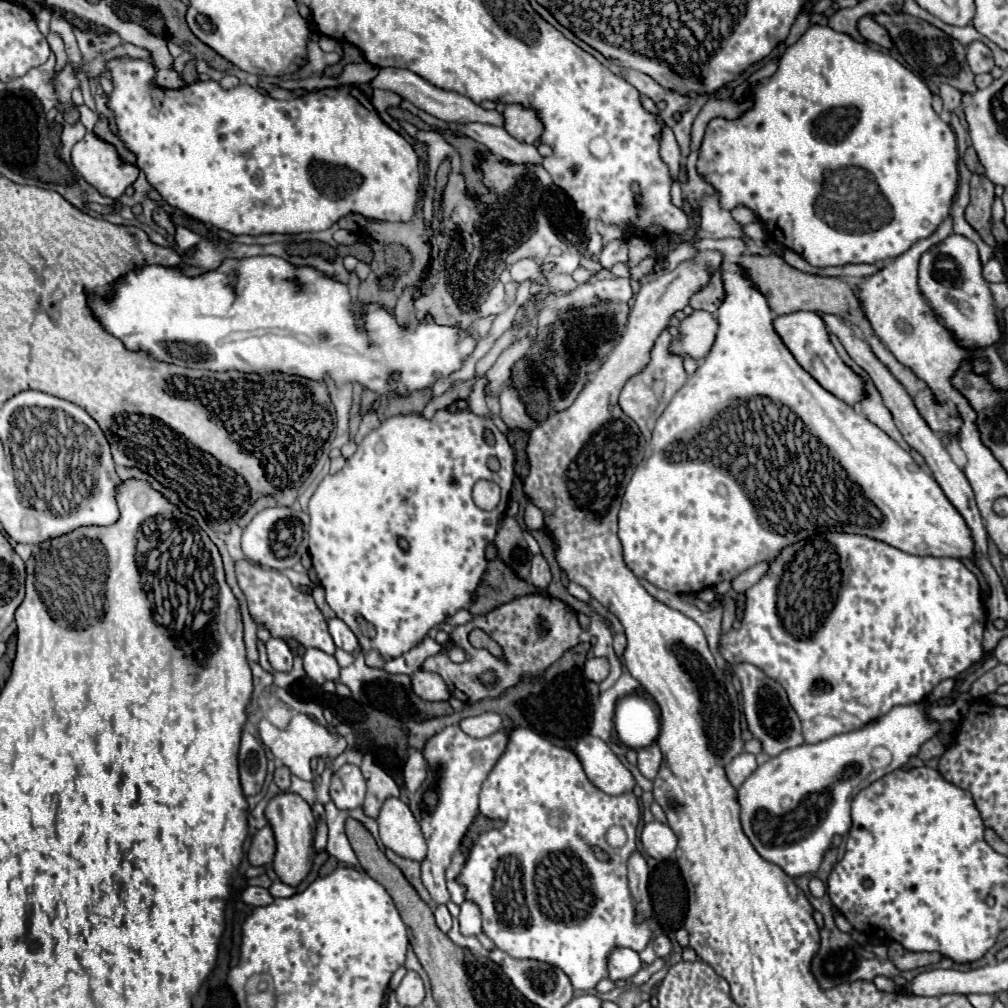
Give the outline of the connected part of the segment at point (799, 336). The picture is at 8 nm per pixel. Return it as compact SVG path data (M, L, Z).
M798 311L790 312L790 314L782 314L774 318L774 330L780 336L780 340L784 342L784 346L792 352L792 356L796 358L798 364L802 364L802 368L828 392L832 392L836 398L840 398L842 402L856 406L860 400L864 400L868 394L864 390L864 378L858 376L852 368L848 368L842 358L838 356L836 348L832 346L826 325L822 318L814 312Z

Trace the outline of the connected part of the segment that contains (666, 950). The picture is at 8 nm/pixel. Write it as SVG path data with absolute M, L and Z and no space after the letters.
M664 934L658 936L658 938L654 938L652 946L654 946L656 956L660 956L660 958L666 958L666 956L670 954L670 950L672 950L672 942L670 942L668 936L664 936Z

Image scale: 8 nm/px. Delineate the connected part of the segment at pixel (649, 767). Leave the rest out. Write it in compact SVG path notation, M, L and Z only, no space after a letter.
M650 744L646 748L638 750L638 770L644 778L654 780L658 768L660 768L660 760L662 760L662 752L658 748L658 744Z

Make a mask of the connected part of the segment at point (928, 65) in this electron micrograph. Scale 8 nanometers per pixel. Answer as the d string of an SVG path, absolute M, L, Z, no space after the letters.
M902 12L900 14L876 14L874 20L890 32L892 42L896 44L896 52L902 56L904 64L912 72L916 72L916 68L918 68L918 74L926 80L952 84L960 92L966 92L966 90L976 92L974 74L972 74L972 70L968 68L968 62L966 62L966 48L958 40L950 38L948 34L934 28L932 24L928 24L920 18L902 14Z

